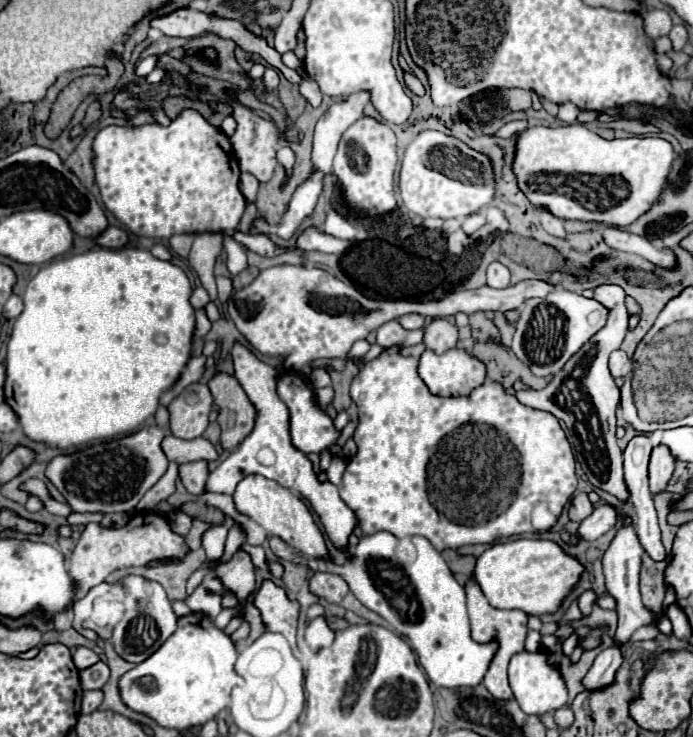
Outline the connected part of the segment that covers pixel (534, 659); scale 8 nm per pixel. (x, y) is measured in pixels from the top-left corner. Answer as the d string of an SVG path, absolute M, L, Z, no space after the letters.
M520 651L510 659L508 667L508 677L510 677L510 687L512 693L522 707L524 713L528 715L542 715L546 711L556 711L558 707L568 703L568 689L566 681L560 673L560 665L556 661L556 655L552 651Z

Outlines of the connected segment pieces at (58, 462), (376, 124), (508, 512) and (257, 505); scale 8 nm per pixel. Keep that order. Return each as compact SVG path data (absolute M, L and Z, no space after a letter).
M148 425L132 435L112 439L106 443L96 443L70 455L60 453L48 461L46 477L64 495L72 511L78 513L134 511L142 495L164 475L168 467L168 459L160 449L162 437L164 429L160 429L158 425Z
M364 115L344 131L334 157L334 175L342 183L352 211L366 211L368 215L378 217L396 209L392 187L396 161L396 135L388 123L380 123L378 119Z
M392 345L392 347L384 349L376 359L364 363L362 371L352 381L350 397L358 405L358 427L354 431L354 441L358 445L358 451L356 451L354 457L348 459L348 465L346 465L342 483L340 483L340 497L354 511L354 515L358 519L358 525L360 525L364 535L372 535L372 533L378 533L378 531L388 531L398 539L422 535L438 551L458 549L462 545L472 545L472 543L494 543L498 539L506 539L506 537L512 537L512 535L522 535L522 533L534 531L530 517L532 517L532 509L538 503L548 503L550 511L558 517L564 503L572 497L572 493L578 485L578 477L576 477L576 471L574 471L576 461L574 461L574 455L572 455L572 447L570 447L558 419L552 413L522 405L514 395L508 395L504 391L504 387L496 381L486 381L484 385L476 387L466 397L450 397L450 399L436 397L428 391L428 387L424 385L424 381L418 375L418 359L416 357L404 357L400 353L400 347Z
M248 475L248 477L244 477L238 483L238 487L236 487L236 491L234 491L232 497L234 497L236 509L240 513L244 513L250 519L254 519L268 533L278 535L292 549L296 549L296 551L300 551L300 553L304 553L308 557L314 557L314 559L324 559L324 561L330 559L328 547L326 547L326 541L324 541L324 535L318 529L318 525L314 523L310 509L290 489L286 489L286 487L278 485L276 481L270 481L270 479L262 477L262 475Z

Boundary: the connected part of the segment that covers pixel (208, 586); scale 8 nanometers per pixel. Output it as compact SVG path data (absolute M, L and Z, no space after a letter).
M210 573L188 597L186 597L186 605L194 611L194 613L204 613L210 619L214 619L222 607L220 607L220 595L222 595L222 583L216 577L216 573Z

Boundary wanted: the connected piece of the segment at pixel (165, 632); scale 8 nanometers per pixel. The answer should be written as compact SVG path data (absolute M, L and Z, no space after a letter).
M126 575L124 579L120 579L120 585L126 589L126 609L124 617L116 623L112 631L112 645L122 659L130 663L140 663L176 631L178 617L174 615L166 591L158 581L150 581L140 575Z

